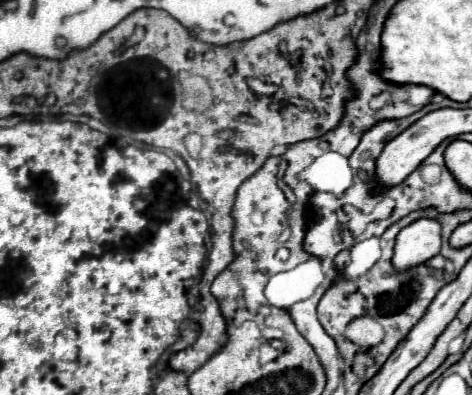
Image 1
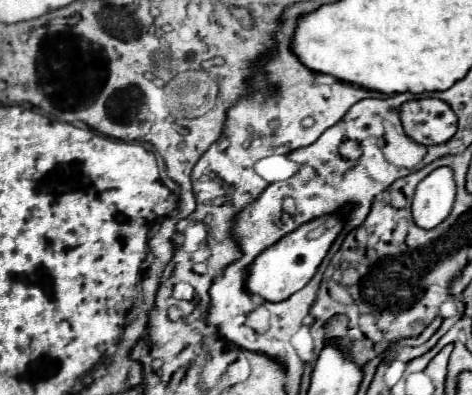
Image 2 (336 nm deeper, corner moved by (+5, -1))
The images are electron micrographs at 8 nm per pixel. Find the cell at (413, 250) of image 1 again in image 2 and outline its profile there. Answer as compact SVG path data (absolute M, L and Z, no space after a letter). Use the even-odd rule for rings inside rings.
M439 167L427 175L413 197L411 215L419 229L431 231L441 225L451 213L455 199L455 181L451 167Z

